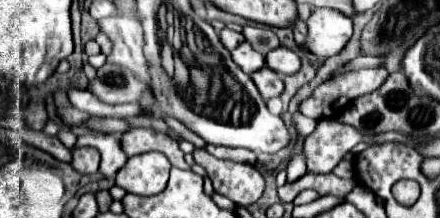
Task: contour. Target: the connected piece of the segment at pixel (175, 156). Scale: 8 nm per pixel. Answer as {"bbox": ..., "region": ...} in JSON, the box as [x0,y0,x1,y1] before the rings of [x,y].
{"bbox":[121,127,189,169],"region":[[[133,127],[133,129],[129,129],[121,135],[121,145],[123,145],[123,151],[129,157],[141,155],[141,153],[147,153],[147,151],[161,151],[161,153],[167,155],[171,165],[175,165],[179,169],[189,167],[183,159],[183,151],[179,149],[177,141],[173,141],[171,137],[167,137],[165,133],[155,131],[155,129]]]}

